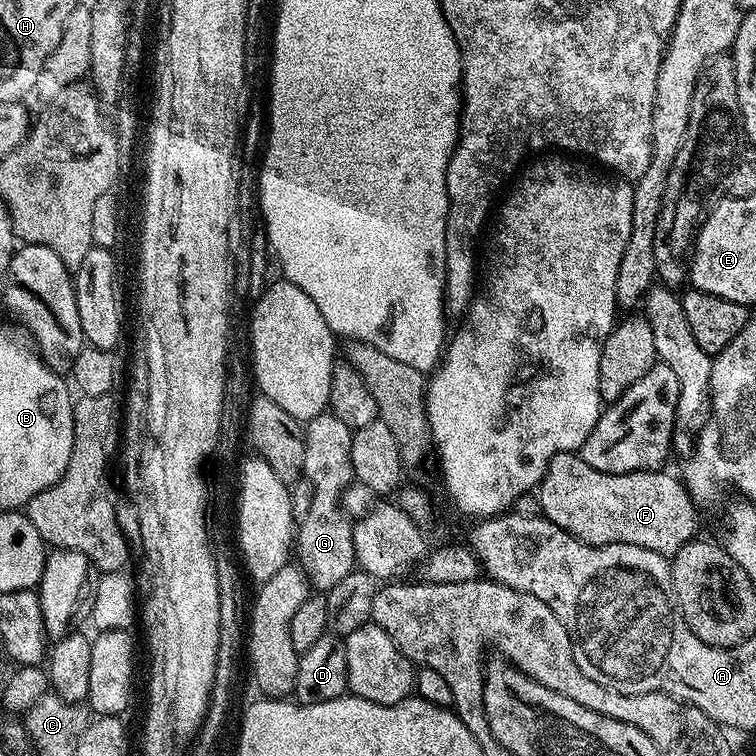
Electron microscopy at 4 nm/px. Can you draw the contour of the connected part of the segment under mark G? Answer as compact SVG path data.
M321 414L310 418L303 425L304 467L302 476L313 488L311 511L306 522L302 522L294 532L294 552L298 563L308 576L308 583L313 589L327 590L346 574L357 567L352 541L353 521L341 508L341 496L348 484L353 483L350 446L353 429L346 426L337 416Z

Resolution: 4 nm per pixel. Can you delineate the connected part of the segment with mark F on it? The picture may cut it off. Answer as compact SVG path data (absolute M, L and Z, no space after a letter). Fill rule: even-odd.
M559 452L548 464L546 474L540 479L540 508L544 519L554 522L570 535L585 540L588 544L633 544L652 548L665 558L676 555L676 551L686 546L697 535L696 508L688 489L668 470L659 472L631 472L630 474L606 474L586 466L586 462L576 452Z

